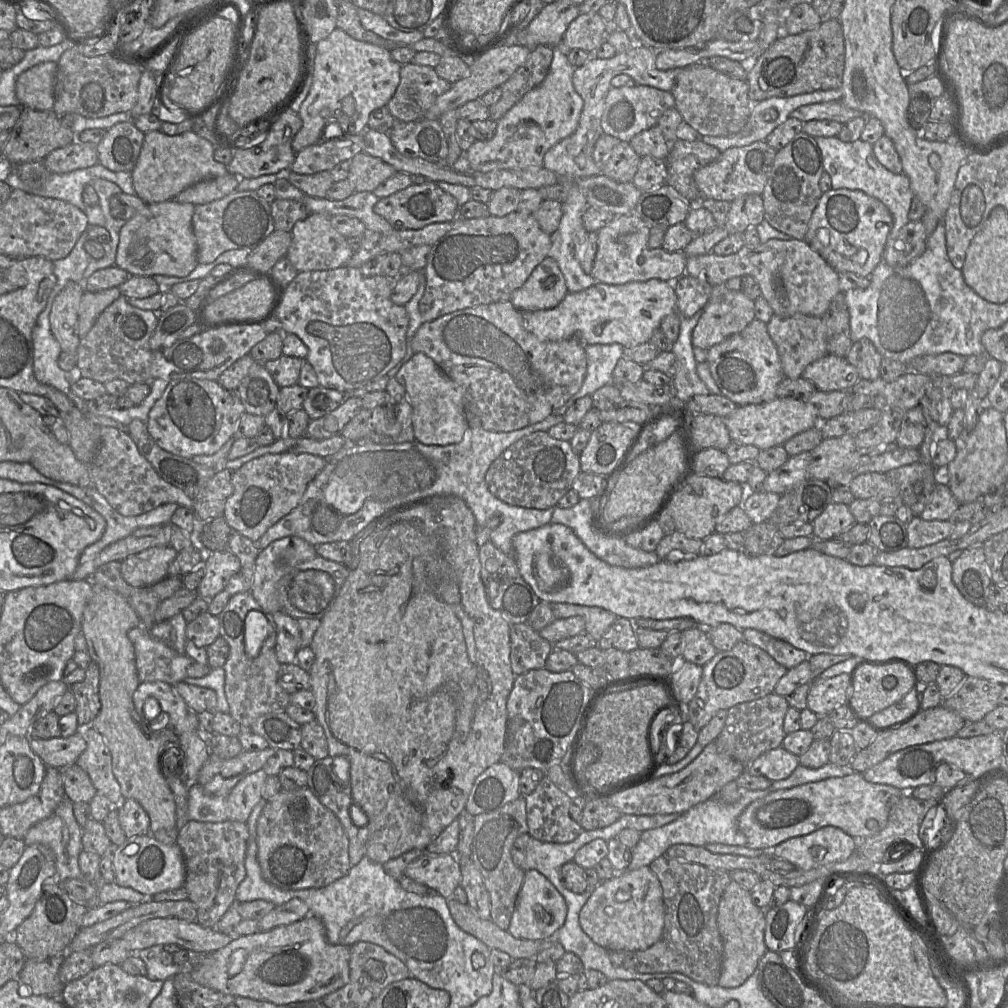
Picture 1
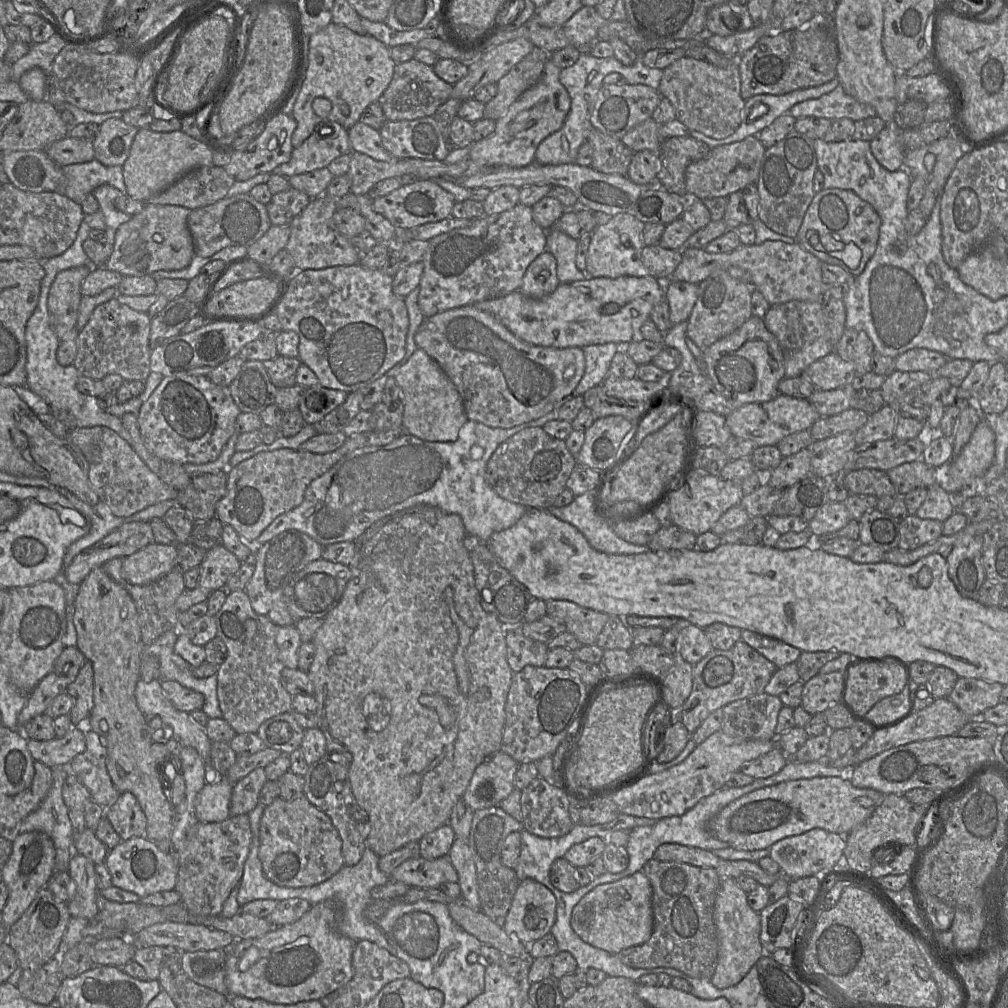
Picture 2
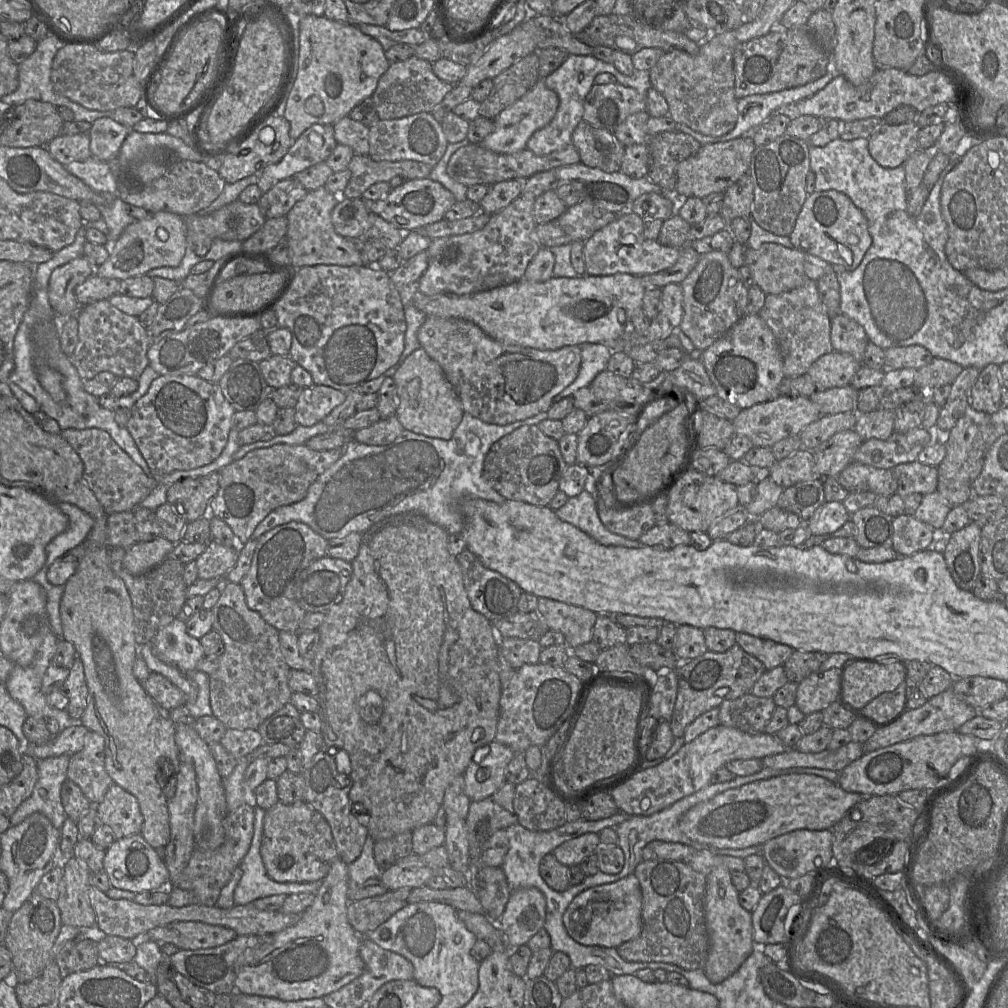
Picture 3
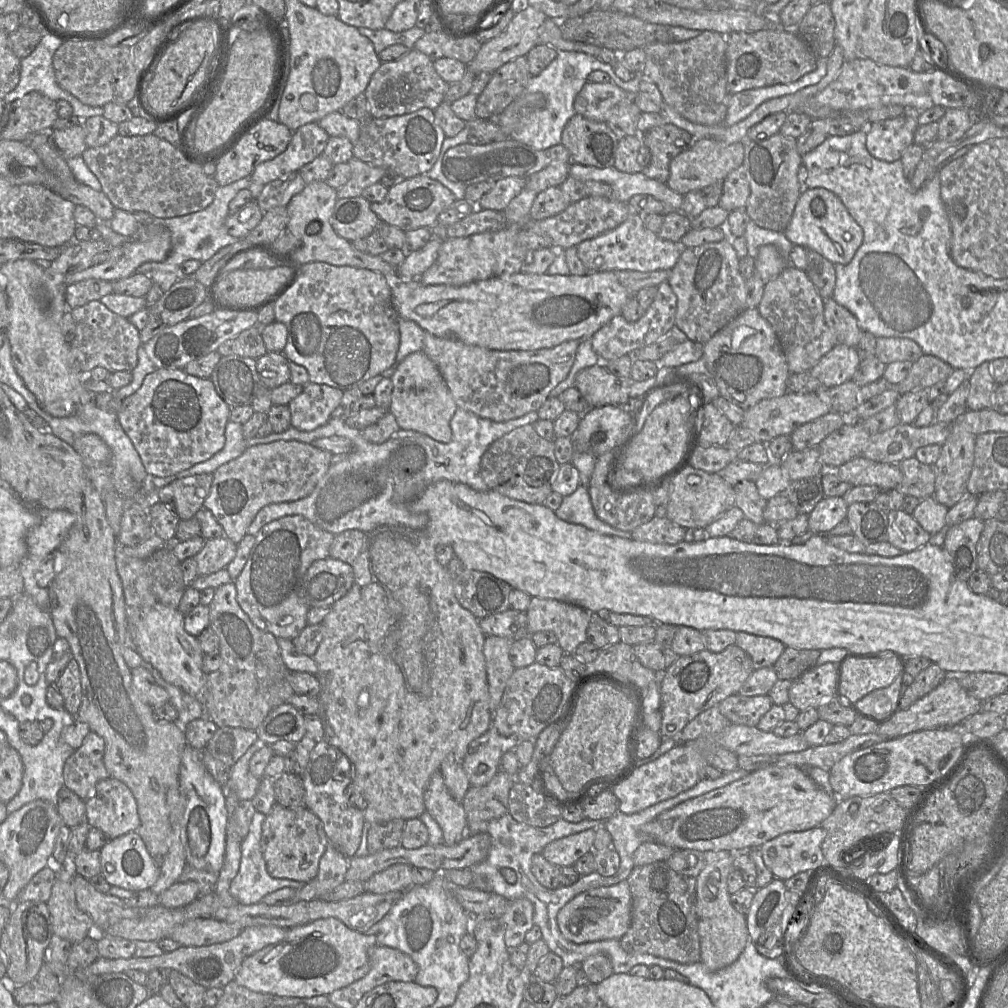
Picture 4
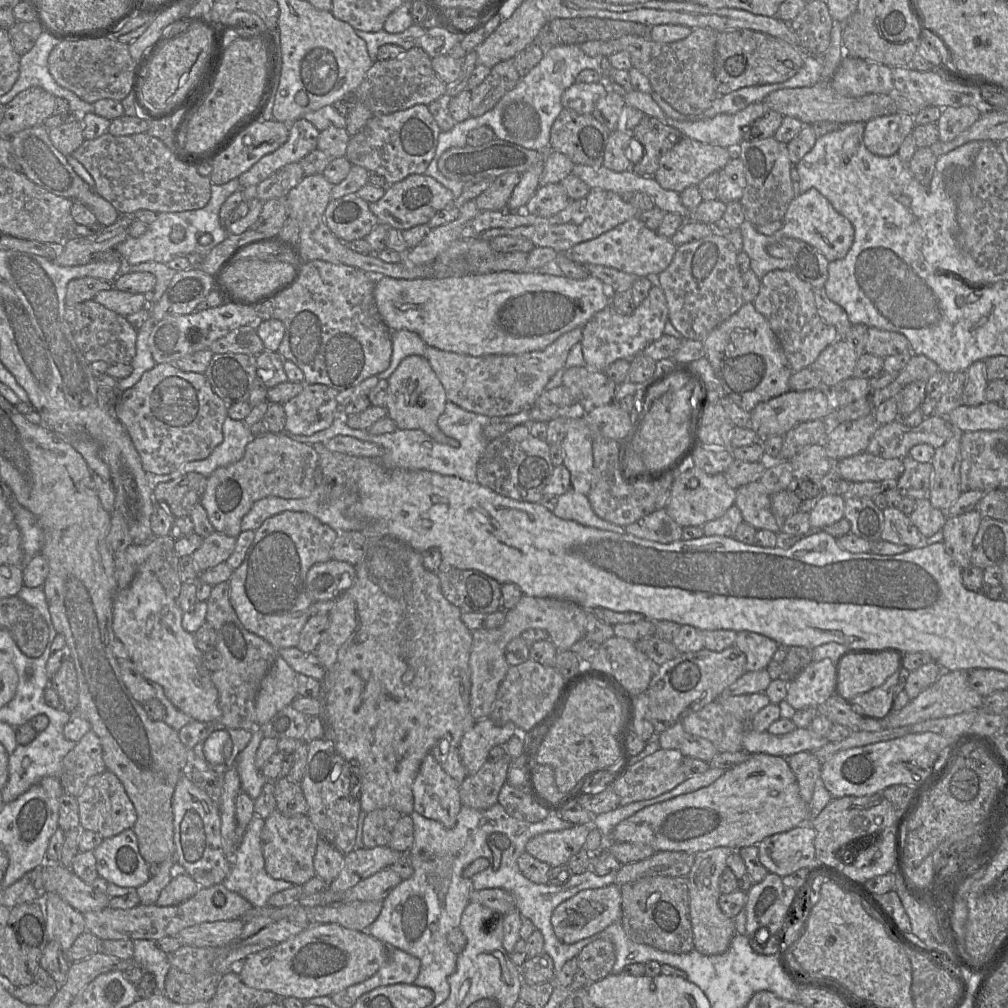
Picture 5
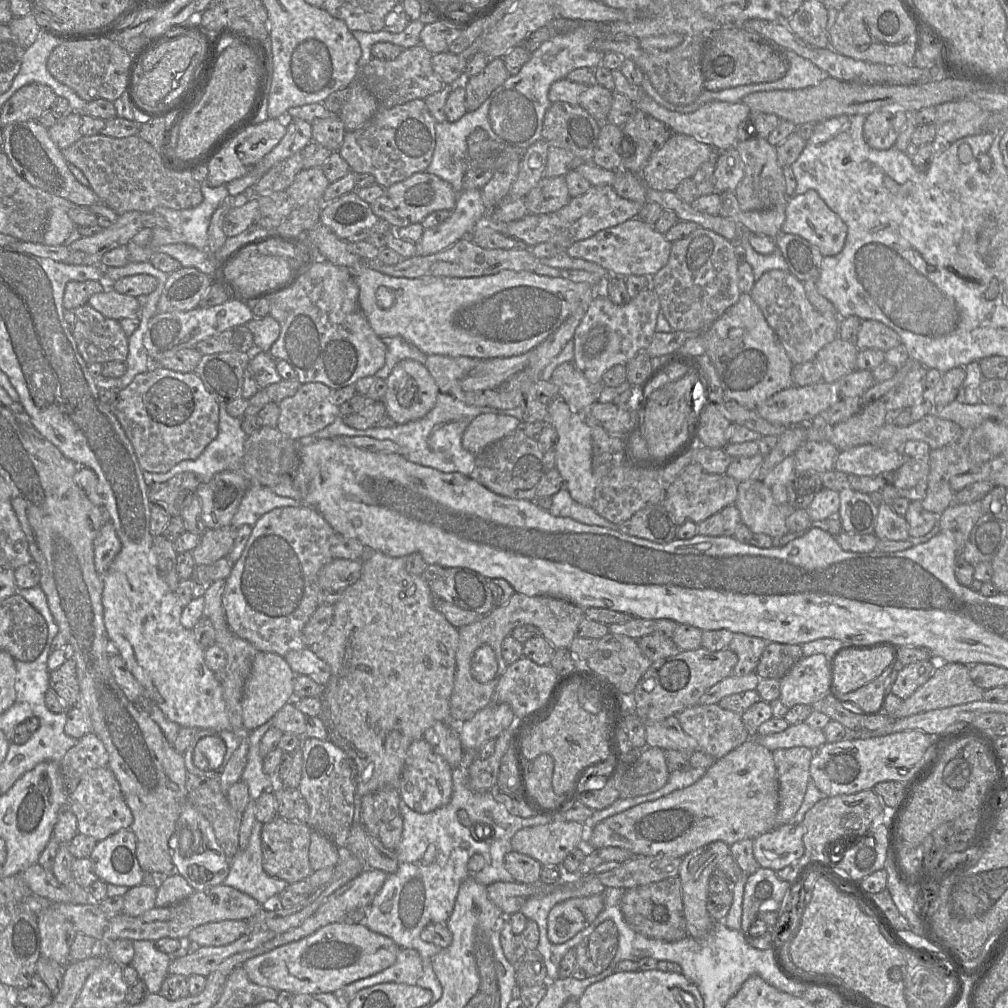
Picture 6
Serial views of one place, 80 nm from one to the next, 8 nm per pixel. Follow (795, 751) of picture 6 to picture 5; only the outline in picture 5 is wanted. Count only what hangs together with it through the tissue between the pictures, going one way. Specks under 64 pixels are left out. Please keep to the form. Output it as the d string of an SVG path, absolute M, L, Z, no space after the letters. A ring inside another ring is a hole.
M803 751L785 757L794 773L802 799L809 803L814 790L814 784L820 778L821 762L812 752Z

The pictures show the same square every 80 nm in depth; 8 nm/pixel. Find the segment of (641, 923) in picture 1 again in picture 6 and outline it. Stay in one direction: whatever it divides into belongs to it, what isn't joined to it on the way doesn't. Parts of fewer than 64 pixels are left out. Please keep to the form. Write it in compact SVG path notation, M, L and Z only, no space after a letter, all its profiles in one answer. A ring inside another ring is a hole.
M602 893L587 897L570 898L556 904L549 912L548 938L562 944L589 927L604 908Z

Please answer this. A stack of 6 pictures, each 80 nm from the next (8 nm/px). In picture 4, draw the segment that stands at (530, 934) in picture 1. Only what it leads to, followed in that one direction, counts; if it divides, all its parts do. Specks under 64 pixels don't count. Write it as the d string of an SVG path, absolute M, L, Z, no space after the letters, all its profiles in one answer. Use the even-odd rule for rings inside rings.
M527 898L509 901L501 920L505 926L505 944L513 949L525 941L526 933L534 925L534 906Z

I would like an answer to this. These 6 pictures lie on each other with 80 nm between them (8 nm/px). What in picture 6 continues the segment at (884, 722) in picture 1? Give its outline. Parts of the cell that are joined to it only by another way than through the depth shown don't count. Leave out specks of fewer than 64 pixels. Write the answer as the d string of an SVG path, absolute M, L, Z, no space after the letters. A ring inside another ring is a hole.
M898 669L895 672L885 670L873 681L852 692L838 694L838 697L842 701L855 702L866 714L876 715L880 713L885 696L891 693L897 673Z

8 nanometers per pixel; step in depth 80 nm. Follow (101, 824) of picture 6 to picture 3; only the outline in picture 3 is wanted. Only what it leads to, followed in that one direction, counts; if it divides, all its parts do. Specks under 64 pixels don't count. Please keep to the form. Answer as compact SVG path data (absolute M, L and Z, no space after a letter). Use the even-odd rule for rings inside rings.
M113 783L103 800L94 804L97 823L109 826L116 839L139 834L143 825L143 816L134 795Z

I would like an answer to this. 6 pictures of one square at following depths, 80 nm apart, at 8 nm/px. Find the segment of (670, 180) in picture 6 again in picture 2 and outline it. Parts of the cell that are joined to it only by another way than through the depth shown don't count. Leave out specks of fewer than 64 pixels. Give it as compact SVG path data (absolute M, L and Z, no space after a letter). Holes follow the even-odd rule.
M757 136L712 148L706 158L691 163L685 170L688 199L727 198L748 185L756 184L765 151Z

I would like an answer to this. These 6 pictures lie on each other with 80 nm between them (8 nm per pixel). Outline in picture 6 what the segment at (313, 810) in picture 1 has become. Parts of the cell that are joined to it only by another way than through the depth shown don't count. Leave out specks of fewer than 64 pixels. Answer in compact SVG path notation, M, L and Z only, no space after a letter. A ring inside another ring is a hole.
M280 816L264 823L261 832L264 871L273 878L286 881L288 885L307 879L313 871L309 861L312 831L307 823L286 820Z

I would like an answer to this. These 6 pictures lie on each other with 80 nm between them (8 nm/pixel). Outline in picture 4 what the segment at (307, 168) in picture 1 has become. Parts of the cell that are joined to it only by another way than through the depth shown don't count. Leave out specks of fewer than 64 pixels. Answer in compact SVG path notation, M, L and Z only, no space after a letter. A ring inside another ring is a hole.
M318 122L307 123L299 127L293 132L285 151L255 167L250 175L252 183L265 185L299 171L304 165L323 154L329 138L329 134L320 127Z

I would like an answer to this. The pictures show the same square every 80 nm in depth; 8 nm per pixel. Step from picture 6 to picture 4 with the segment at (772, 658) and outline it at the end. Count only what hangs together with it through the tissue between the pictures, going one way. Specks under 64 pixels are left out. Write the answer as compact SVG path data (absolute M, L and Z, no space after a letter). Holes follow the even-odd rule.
M786 647L773 665L779 680L794 681L804 672L817 665L821 651Z

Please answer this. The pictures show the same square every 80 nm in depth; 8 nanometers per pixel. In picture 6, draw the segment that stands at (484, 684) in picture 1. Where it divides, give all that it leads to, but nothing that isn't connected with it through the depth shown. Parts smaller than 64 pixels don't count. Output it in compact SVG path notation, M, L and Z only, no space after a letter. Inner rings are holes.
M366 549L366 554L362 559L360 579L343 590L341 597L334 604L334 618L331 625L320 640L310 648L331 669L329 682L323 687L321 695L323 711L320 717L324 722L328 740L348 754L356 765L357 793L360 798L383 789L398 790L406 753L411 743L423 738L424 732L437 721L454 723L450 716L450 697L455 681L459 631L434 607L435 596L427 582L421 575L408 573L405 568L405 561L406 557L390 557L381 552Z

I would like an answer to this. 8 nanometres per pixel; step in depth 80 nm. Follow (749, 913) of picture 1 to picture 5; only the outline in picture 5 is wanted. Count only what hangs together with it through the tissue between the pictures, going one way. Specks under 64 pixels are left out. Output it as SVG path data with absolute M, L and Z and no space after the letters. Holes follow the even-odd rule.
M716 847L695 853L694 864L687 875L694 947L695 950L707 956L726 952L733 937L737 934L734 919L727 917L718 905L721 895L719 879L726 867L727 858L732 852L732 849L728 847Z

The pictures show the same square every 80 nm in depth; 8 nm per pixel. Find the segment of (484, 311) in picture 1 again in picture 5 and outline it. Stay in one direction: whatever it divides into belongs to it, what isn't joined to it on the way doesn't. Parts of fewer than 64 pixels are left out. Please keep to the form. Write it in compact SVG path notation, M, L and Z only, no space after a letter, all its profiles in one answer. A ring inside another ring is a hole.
M582 328L562 334L543 350L514 355L470 356L443 351L426 343L425 356L442 383L447 400L461 408L486 415L501 417L529 409L544 392L546 384L562 369L571 348L580 343Z

